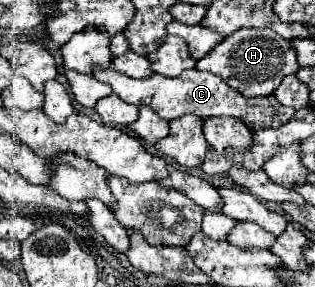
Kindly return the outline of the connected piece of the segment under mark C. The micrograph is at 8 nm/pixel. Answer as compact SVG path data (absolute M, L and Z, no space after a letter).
M96 69L94 77L98 81L108 83L112 87L112 91L122 101L136 105L136 107L148 105L160 117L164 117L168 121L188 115L188 113L198 115L198 117L230 115L230 117L240 119L248 129L258 131L258 129L276 129L276 127L288 123L292 119L292 115L296 113L296 109L290 109L290 107L284 107L282 103L278 103L274 95L246 99L240 93L234 93L234 89L230 89L226 85L226 81L222 81L222 77L214 77L214 73L206 73L206 71L198 71L198 69L190 69L176 79L162 77L162 75L152 75L150 79L132 79L132 77L118 73L116 69Z

